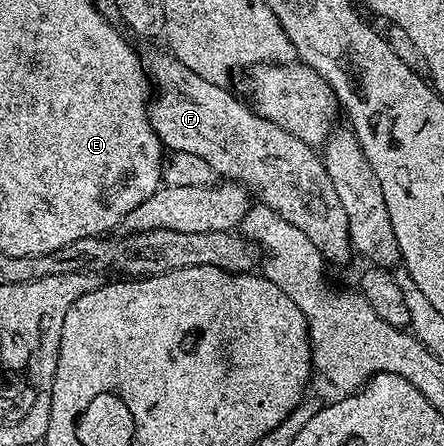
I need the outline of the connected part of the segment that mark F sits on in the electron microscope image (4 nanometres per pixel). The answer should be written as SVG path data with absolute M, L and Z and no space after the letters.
M144 50L141 58L154 91L148 104L148 119L166 150L200 157L210 165L218 178L250 189L262 206L273 209L279 217L305 233L326 262L345 263L349 257L352 258L348 217L337 198L333 183L329 180L322 156L314 148L287 133L275 122L261 118L244 100L242 102L237 99L231 89L205 81L205 77L197 77L197 73L189 69L189 65L177 61L177 57L170 51Z

